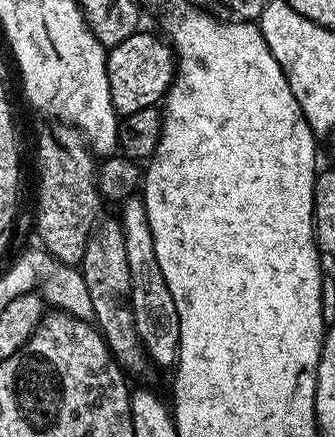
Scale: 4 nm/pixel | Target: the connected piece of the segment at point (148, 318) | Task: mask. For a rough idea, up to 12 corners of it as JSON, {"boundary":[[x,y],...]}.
{"boundary":[[143,197],[119,203],[132,311],[144,352],[168,366],[180,319]]}

